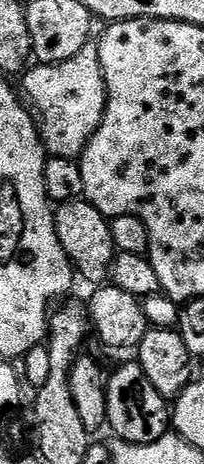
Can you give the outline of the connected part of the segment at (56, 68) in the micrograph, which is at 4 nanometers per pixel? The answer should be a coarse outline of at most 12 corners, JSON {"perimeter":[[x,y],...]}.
{"perimeter":[[98,39],[20,82],[47,156],[81,160],[106,112]]}

